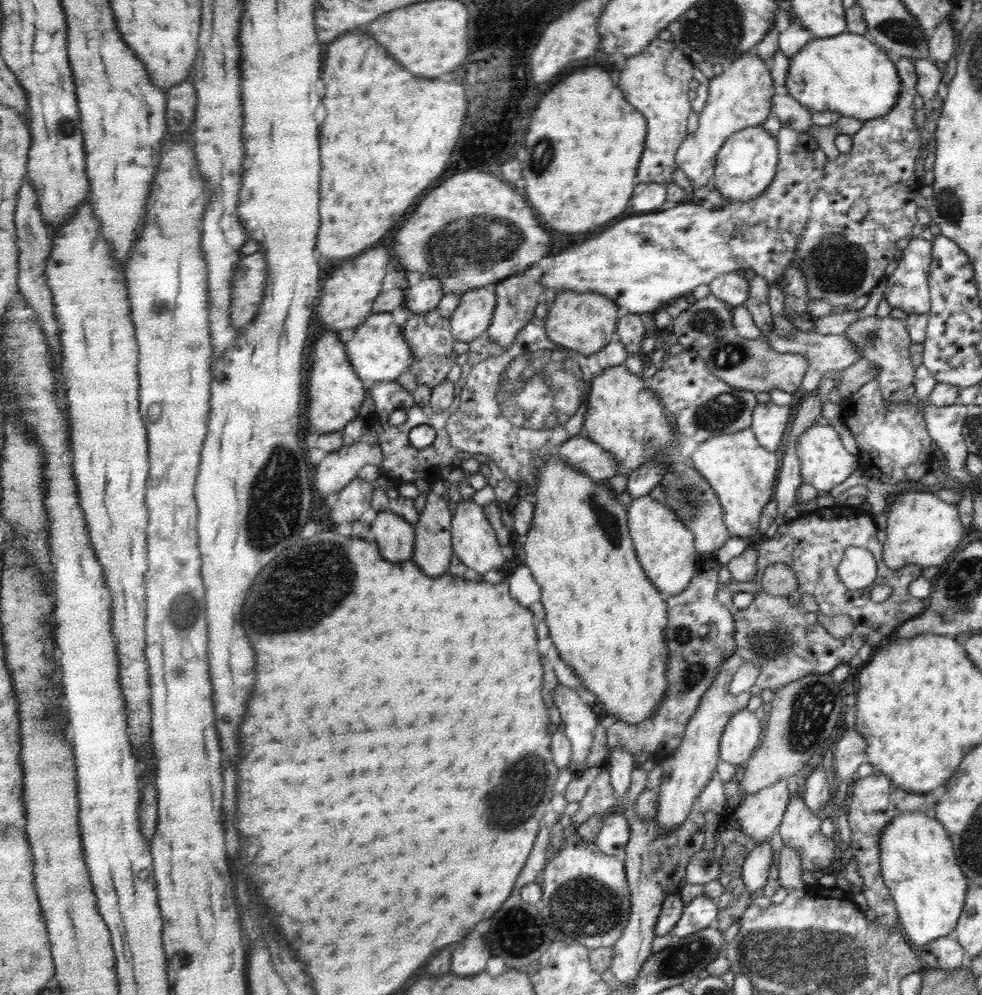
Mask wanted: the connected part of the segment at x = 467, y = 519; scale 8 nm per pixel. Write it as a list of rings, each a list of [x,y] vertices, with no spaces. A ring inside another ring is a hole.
[[[474,497],[467,500],[462,499],[455,506],[453,525],[452,534],[455,554],[470,568],[474,568],[481,576],[486,576],[492,570],[501,571],[504,568],[510,553],[502,546],[497,530],[486,514],[485,506],[478,503]]]

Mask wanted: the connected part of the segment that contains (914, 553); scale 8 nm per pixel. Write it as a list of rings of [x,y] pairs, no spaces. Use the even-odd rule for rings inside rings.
[[[906,490],[896,494],[887,515],[887,540],[882,543],[885,566],[898,570],[908,564],[923,568],[942,567],[944,560],[960,544],[964,527],[958,516],[958,507],[946,503],[935,493]]]

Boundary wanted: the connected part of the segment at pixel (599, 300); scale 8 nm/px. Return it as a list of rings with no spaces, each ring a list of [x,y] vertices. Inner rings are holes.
[[[564,290],[557,293],[555,301],[548,310],[547,331],[550,338],[565,347],[569,353],[580,352],[585,356],[599,354],[612,342],[620,342],[617,331],[620,320],[620,306],[610,298],[598,293],[580,293],[576,290]]]

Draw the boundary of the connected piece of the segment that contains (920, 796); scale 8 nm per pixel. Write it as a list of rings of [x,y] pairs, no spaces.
[[[874,768],[869,776],[864,778],[855,777],[851,781],[847,820],[852,838],[846,849],[851,856],[856,857],[856,867],[858,867],[858,873],[860,873],[862,881],[864,881],[865,890],[862,892],[868,900],[869,908],[876,912],[876,921],[880,922],[884,928],[896,932],[896,930],[901,930],[898,912],[896,912],[889,888],[884,883],[882,873],[880,873],[880,834],[882,834],[884,826],[888,826],[888,822],[892,822],[892,818],[896,818],[898,814],[902,814],[906,810],[924,812],[930,818],[936,819],[934,805],[937,798],[936,795],[931,793],[911,793],[902,790],[899,786],[894,786],[894,783],[890,780],[890,777]]]

